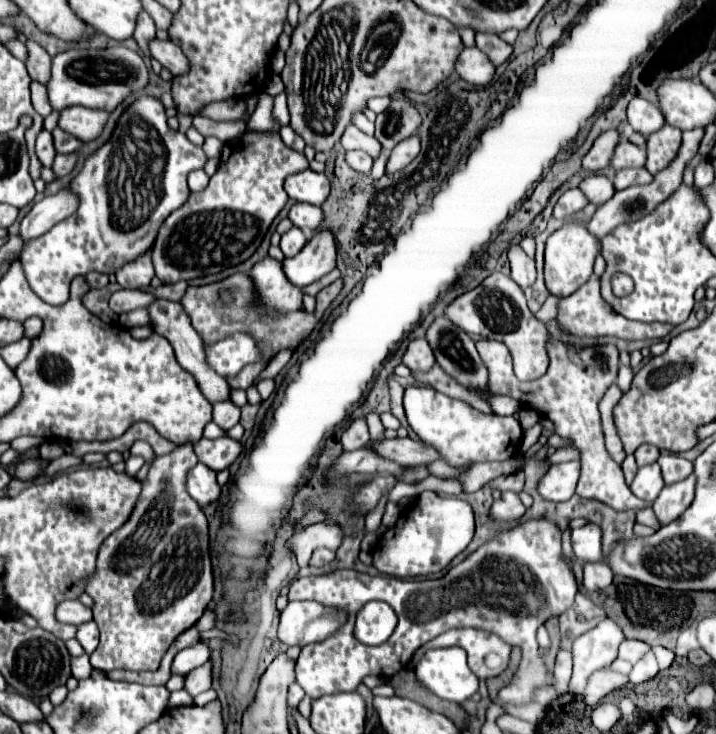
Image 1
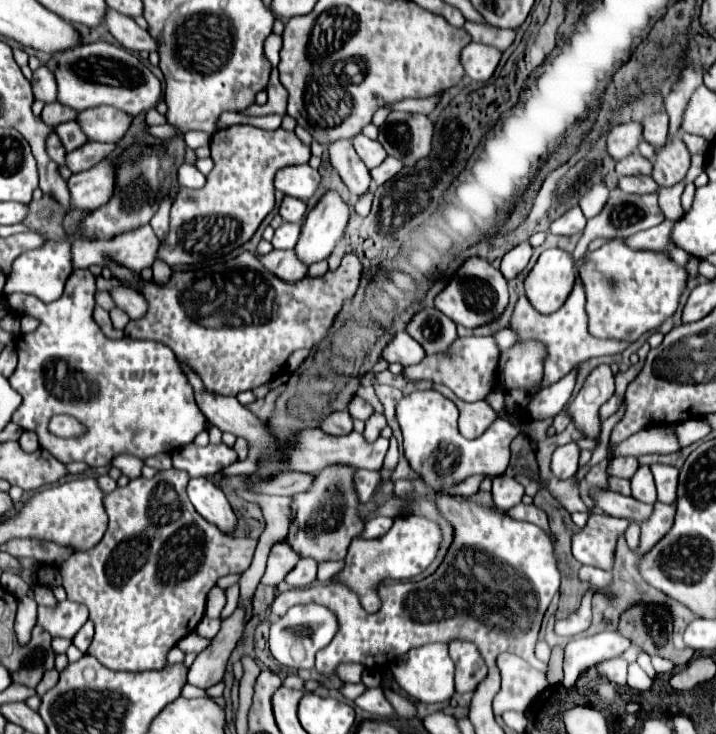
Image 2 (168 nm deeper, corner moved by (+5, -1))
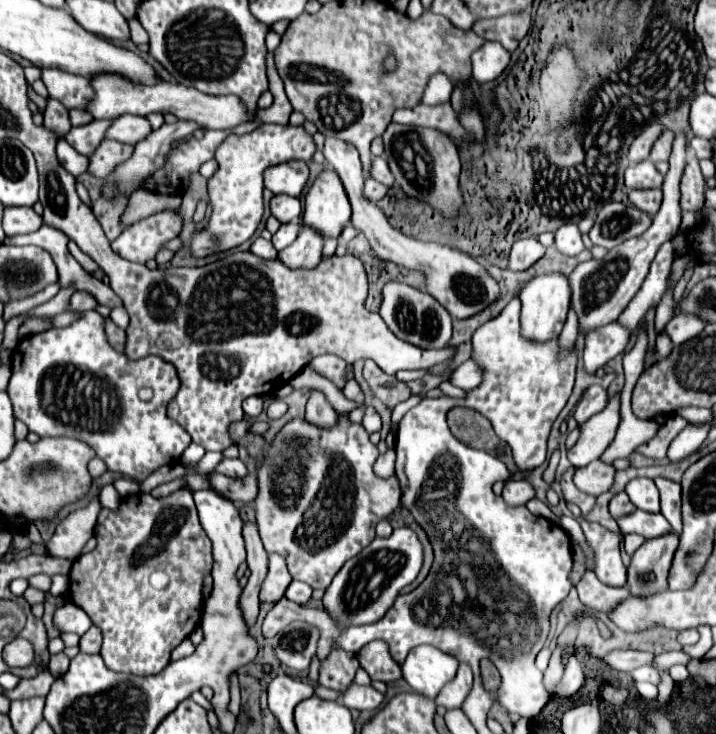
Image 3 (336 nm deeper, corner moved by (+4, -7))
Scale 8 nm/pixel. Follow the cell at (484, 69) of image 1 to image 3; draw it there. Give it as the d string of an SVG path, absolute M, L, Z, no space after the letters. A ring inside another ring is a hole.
M486 41L478 51L472 53L472 75L476 81L486 83L496 79L510 63L510 53L500 43Z

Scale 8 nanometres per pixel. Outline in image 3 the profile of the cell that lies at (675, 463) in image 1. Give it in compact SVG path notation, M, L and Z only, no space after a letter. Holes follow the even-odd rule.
M664 477L654 479L658 491L660 491L660 503L662 503L662 515L668 519L672 529L680 535L682 531L682 515L680 515L680 503L682 503L682 487L680 483L674 483Z

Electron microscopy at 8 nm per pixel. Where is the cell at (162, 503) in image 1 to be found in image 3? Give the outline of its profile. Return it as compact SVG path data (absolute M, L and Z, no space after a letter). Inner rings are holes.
M178 489L168 497L156 499L152 495L130 495L126 499L122 499L120 509L118 511L108 511L102 509L98 515L98 523L94 529L94 535L98 539L98 545L94 551L80 555L70 571L70 599L82 607L88 617L92 619L94 625L98 625L104 633L104 643L100 649L100 655L104 659L104 663L112 669L112 671L122 671L122 673L134 673L134 675L156 675L160 673L168 663L170 663L170 653L176 645L182 643L182 639L186 639L198 625L200 625L200 615L202 615L202 581L204 575L208 575L212 571L212 543L208 539L208 535L202 531L202 525L198 521L198 513L194 507L194 499L192 499L192 491L188 489Z

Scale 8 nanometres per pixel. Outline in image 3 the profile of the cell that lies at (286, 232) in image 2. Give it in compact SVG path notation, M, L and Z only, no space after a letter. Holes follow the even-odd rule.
M294 221L294 223L284 223L280 225L280 229L272 235L272 243L278 251L282 251L284 247L288 247L290 243L294 243L294 239L298 237L300 233L300 223Z

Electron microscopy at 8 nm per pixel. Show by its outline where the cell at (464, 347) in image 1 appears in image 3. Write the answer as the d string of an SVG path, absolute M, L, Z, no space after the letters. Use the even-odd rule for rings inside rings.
M388 281L382 289L382 303L378 313L398 339L404 339L422 349L448 347L448 341L452 337L452 317L426 291L418 291L402 281Z

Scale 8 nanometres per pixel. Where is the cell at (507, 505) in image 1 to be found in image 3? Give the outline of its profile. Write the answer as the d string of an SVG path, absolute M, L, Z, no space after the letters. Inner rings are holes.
M512 479L504 485L502 497L508 505L516 507L516 505L524 505L526 501L530 501L536 495L534 487L526 481L526 479Z

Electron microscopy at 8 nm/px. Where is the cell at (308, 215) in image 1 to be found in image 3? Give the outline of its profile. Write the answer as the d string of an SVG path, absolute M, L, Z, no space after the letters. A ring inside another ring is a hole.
M274 195L270 199L270 211L272 215L280 221L280 223L290 223L300 219L302 215L302 205L298 201L298 197L290 197L290 195Z

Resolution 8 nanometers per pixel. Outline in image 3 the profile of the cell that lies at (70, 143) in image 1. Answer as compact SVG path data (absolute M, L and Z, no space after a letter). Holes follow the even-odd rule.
M92 121L82 127L72 127L70 133L64 137L78 153L82 155L92 155L96 147L104 141L106 129L112 125L112 121Z

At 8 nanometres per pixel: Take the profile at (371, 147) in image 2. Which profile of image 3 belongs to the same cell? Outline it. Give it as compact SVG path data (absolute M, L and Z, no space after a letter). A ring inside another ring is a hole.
M374 157L374 163L372 163L372 179L376 179L378 183L384 183L388 189L394 185L392 173L390 173L388 163L386 163L384 157Z

